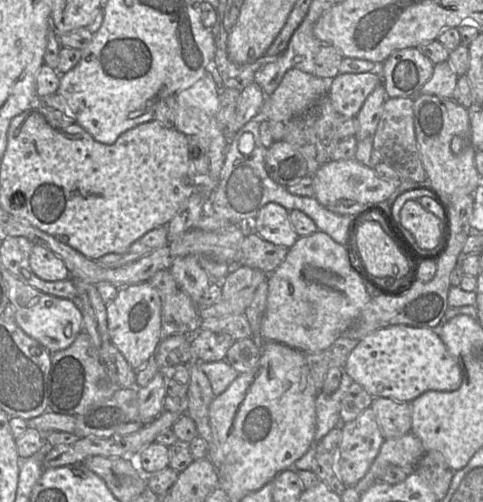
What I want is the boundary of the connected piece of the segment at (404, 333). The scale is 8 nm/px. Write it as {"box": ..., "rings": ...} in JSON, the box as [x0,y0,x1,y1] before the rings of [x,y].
{"box":[344,325,464,403],"rings":[[[407,325],[388,326],[365,336],[350,353],[344,373],[373,397],[407,403],[427,391],[455,391],[464,380],[460,361],[447,350],[437,331]]]}

